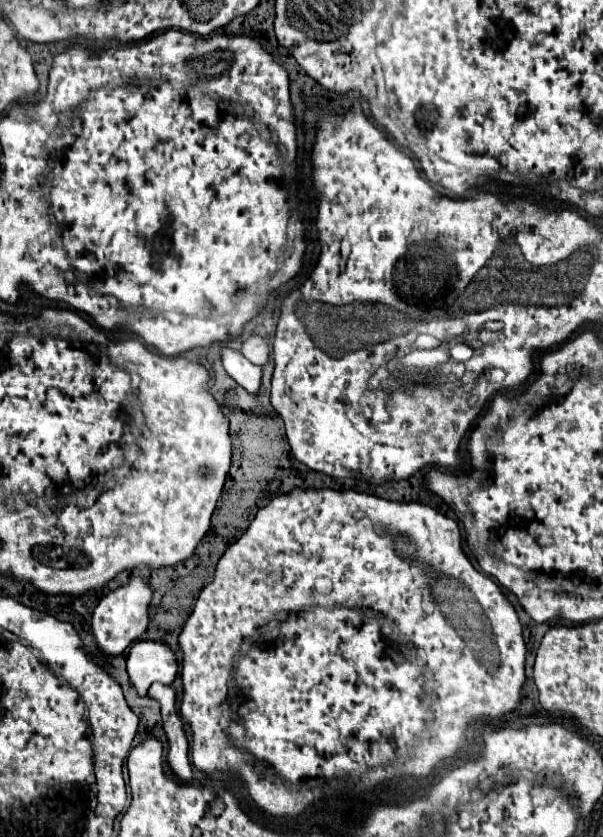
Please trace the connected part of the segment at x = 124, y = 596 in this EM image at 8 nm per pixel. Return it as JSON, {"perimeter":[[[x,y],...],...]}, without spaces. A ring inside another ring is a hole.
{"perimeter":[[[134,577],[128,585],[118,587],[100,599],[92,613],[92,633],[100,653],[104,655],[120,655],[124,653],[136,639],[146,633],[148,627],[148,605],[152,599],[152,589],[140,577]]]}

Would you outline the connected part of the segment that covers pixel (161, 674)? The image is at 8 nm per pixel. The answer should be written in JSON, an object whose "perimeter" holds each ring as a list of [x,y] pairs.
{"perimeter":[[[140,641],[128,653],[128,675],[140,697],[146,697],[152,683],[170,685],[178,665],[174,653],[162,641]]]}

